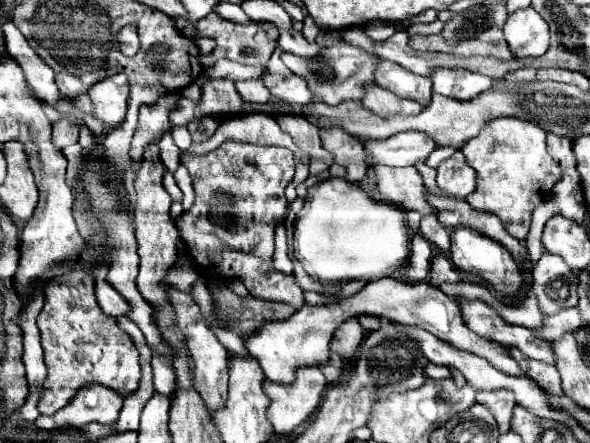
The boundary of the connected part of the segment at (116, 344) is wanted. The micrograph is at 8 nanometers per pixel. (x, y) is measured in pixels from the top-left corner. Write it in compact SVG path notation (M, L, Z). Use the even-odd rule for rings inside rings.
M72 269L46 283L38 327L42 333L44 363L48 367L48 377L38 399L38 411L42 415L52 415L66 407L78 389L88 385L114 389L122 397L128 397L138 389L138 351L132 339L116 325L116 319L102 313L98 307L94 297L94 277L90 271Z

